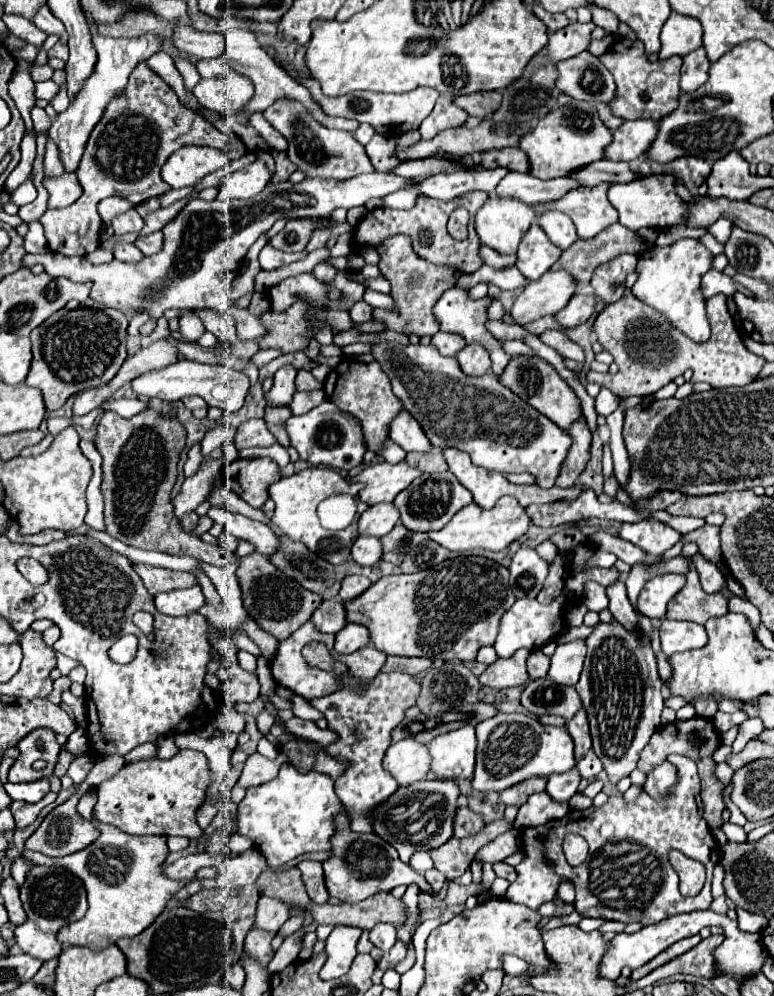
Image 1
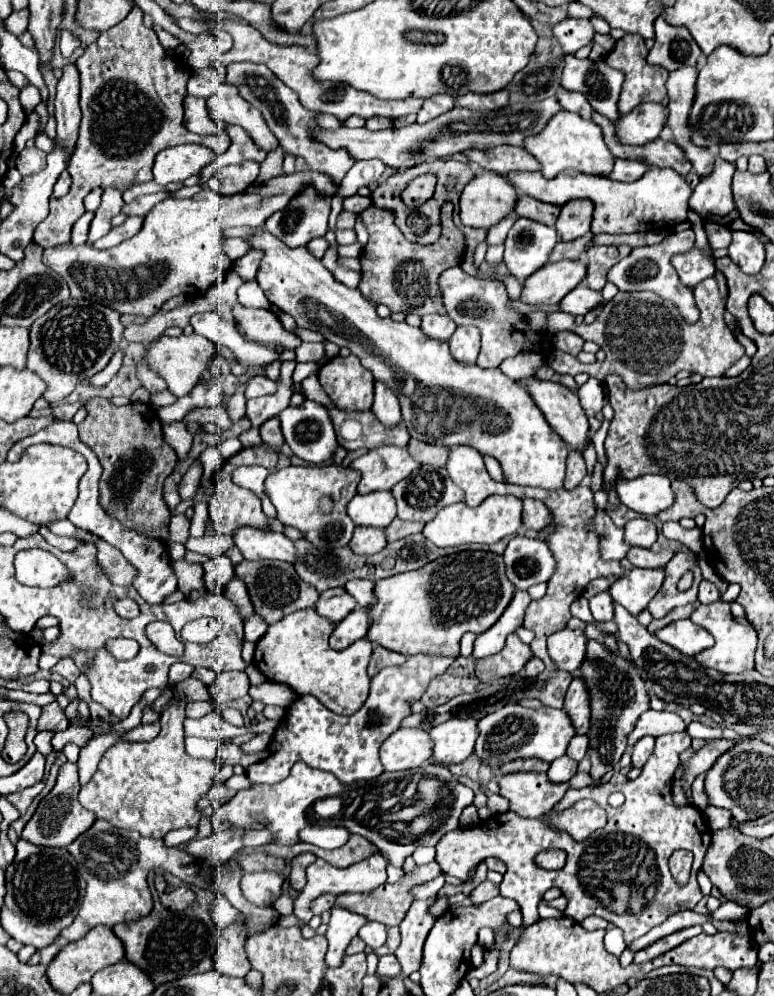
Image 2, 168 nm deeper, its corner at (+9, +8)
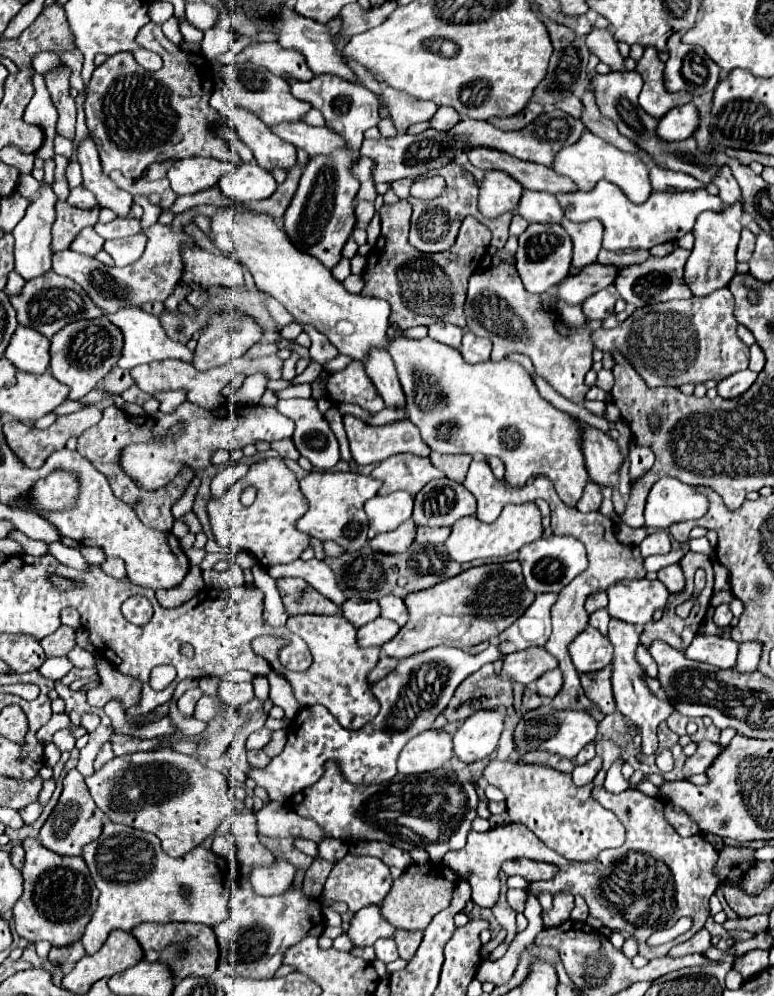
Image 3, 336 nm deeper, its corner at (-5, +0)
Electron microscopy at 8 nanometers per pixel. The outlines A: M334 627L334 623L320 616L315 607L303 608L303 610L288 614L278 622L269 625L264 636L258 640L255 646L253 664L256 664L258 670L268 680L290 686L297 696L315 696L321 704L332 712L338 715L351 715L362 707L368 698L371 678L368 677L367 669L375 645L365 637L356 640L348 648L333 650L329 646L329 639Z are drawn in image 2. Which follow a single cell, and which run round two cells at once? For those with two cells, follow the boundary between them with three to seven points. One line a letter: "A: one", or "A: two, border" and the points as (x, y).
A: one

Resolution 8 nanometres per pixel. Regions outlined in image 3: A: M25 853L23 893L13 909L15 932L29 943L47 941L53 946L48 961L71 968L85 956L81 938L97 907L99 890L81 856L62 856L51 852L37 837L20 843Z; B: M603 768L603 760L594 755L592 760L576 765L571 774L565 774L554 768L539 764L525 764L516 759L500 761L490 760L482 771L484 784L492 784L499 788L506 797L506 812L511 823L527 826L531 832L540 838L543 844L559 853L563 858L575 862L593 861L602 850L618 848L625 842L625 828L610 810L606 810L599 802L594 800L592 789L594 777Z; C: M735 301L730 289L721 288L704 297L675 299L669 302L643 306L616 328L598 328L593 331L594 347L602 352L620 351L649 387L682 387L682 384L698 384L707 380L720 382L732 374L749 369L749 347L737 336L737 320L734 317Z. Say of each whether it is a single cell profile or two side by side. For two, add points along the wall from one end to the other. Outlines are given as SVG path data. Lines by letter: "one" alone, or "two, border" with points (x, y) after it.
A: two, border (80, 941), (77, 940), (67, 945), (53, 947)
B: two, border (571, 774), (570, 776), (576, 785), (591, 782)
C: one

